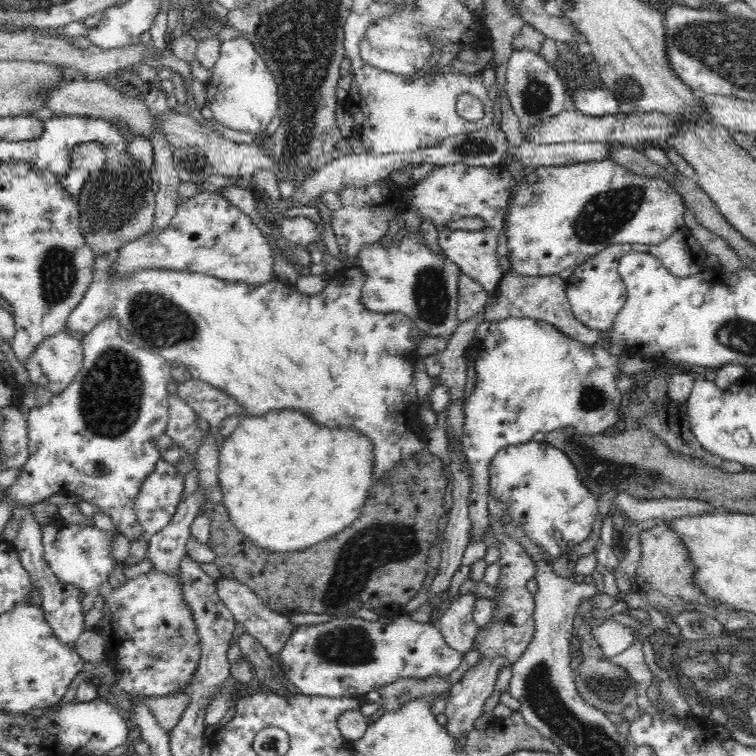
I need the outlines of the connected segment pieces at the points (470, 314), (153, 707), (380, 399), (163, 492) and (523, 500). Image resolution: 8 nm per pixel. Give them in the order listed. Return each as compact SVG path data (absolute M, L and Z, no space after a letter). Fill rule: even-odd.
M458 274L457 319L462 323L474 318L488 301L489 292L473 278Z
M176 693L168 696L149 696L143 703L152 711L158 724L170 732L181 719L190 704L190 693Z
M108 252L104 256L95 258L95 266L93 268L92 284L85 292L84 298L78 303L78 306L70 313L65 327L70 332L88 333L100 324L101 320L106 317L116 317L120 326L126 328L128 331L128 341L134 343L136 347L142 348L150 353L157 353L174 368L186 367L188 373L192 375L192 379L206 382L212 387L226 392L236 403L244 409L245 417L263 416L271 411L299 411L304 413L308 419L312 419L320 426L328 426L328 428L355 428L358 432L362 432L367 436L373 444L373 463L374 463L374 482L380 482L387 476L389 471L392 471L402 460L410 460L416 454L424 454L428 448L428 443L424 437L424 431L421 429L421 424L414 424L418 416L416 408L421 408L419 403L416 388L414 387L416 380L414 380L415 372L415 355L416 347L428 335L426 332L420 331L414 322L401 312L372 312L362 303L362 290L365 283L365 274L360 267L354 267L354 280L344 278L338 280L340 282L340 292L338 298L332 300L330 296L330 288L334 284L326 285L319 293L316 294L302 294L296 288L296 285L286 285L284 281L280 281L276 276L268 282L259 285L248 285L248 283L240 281L226 281L214 276L205 275L202 273L193 272L178 272L176 270L164 270L163 268L152 268L152 270L136 270L134 274L126 276L126 278L115 278L111 268L113 264L114 252ZM398 416L400 420L404 420L404 434L394 434L398 428Z
M162 457L156 462L156 469L142 484L134 500L138 522L148 535L160 532L174 518L185 479Z
M529 440L522 444L510 444L498 451L489 469L490 485L488 493L506 503L506 513L512 515L516 523L524 527L528 539L542 547L542 551L554 560L571 552L586 540L592 532L592 526L598 518L598 496L592 494L580 481L576 465L559 448L553 447L546 440Z

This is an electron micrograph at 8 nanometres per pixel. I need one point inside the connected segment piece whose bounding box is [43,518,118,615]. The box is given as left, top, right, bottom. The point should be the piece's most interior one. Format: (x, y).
(79, 555)

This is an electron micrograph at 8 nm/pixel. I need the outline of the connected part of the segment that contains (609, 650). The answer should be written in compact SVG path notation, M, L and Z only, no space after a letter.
M611 619L604 620L604 623L592 627L592 634L606 657L616 656L628 650L633 644L634 630L622 623L614 622Z

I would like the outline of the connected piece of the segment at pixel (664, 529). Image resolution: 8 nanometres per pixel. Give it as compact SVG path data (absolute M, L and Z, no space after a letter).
M659 520L658 524L652 528L649 528L640 533L640 536L636 540L636 543L641 543L641 560L638 568L636 569L636 575L640 575L646 583L648 583L648 592L643 595L644 599L648 601L649 606L656 606L660 608L662 614L664 612L671 612L673 614L678 614L678 612L692 611L695 610L696 605L724 605L728 609L732 609L731 606L728 607L726 604L721 604L717 600L712 600L708 598L700 589L697 584L693 583L693 572L695 571L695 566L691 563L689 559L689 552L683 545L683 542L678 538L678 535L669 527L669 522L667 520Z

